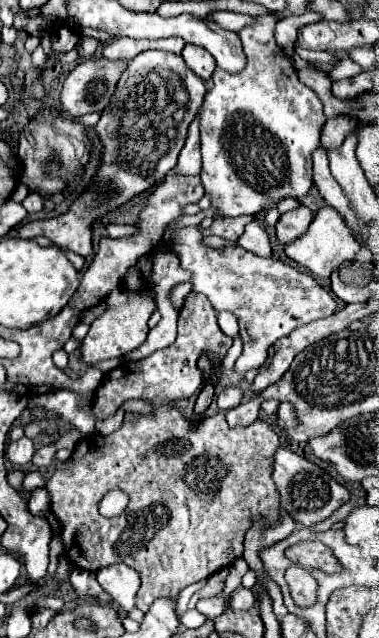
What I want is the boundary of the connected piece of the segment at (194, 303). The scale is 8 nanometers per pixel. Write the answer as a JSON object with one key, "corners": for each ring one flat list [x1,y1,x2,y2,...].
{"corners":[[191,291,179,312,177,340,173,342,173,346,167,346,165,350,157,350,139,362,123,362,113,372,107,372,103,376,95,394,97,398,93,400,95,418,105,418,113,414,117,406,133,398,145,400,151,404,167,404,181,398,189,398,203,386,203,374,195,366,197,358,207,352,215,356,215,362,221,362,229,346,231,346,231,338,225,336,217,326,217,312,213,312,213,306,209,306,203,294]]}

